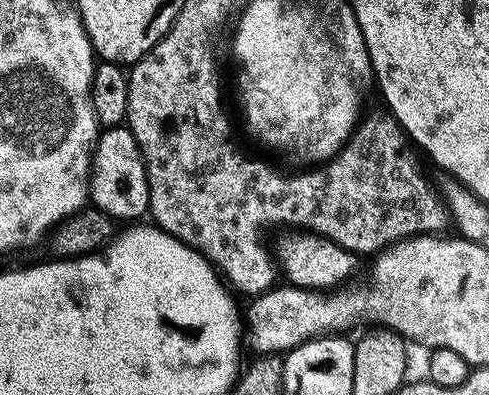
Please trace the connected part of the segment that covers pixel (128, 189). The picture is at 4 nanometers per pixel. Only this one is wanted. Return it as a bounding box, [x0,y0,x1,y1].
[89,128,151,224]

